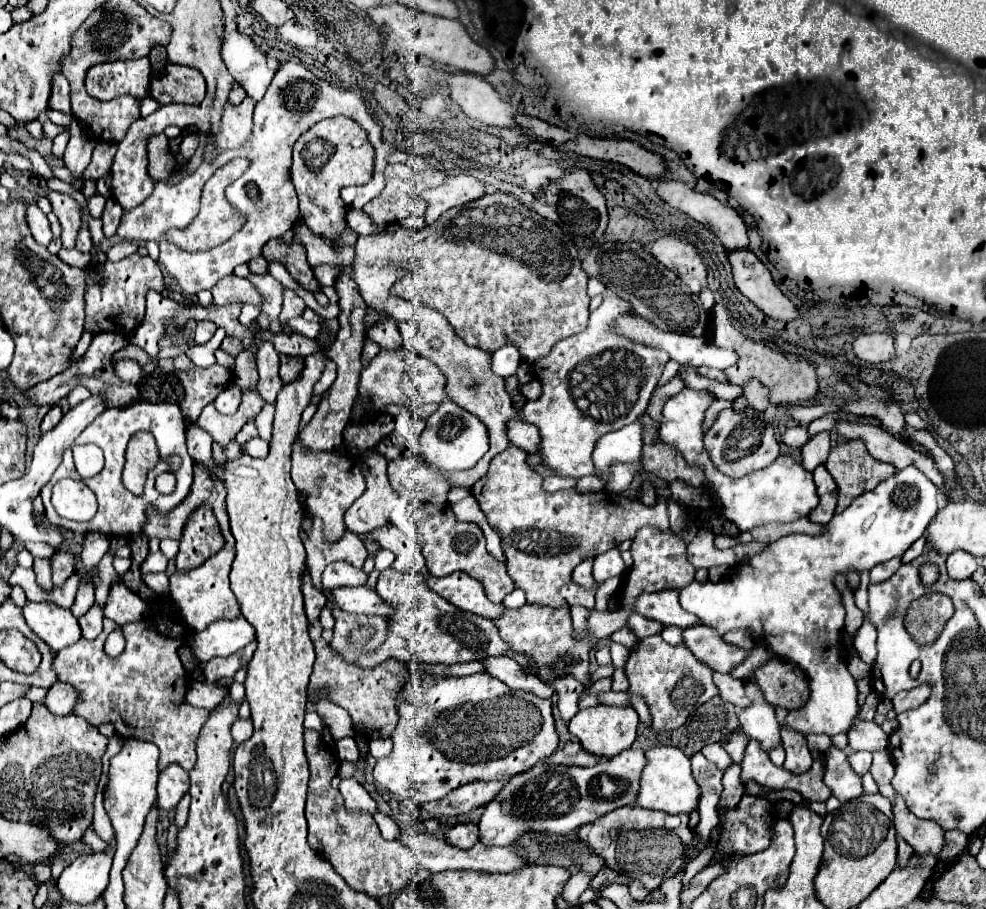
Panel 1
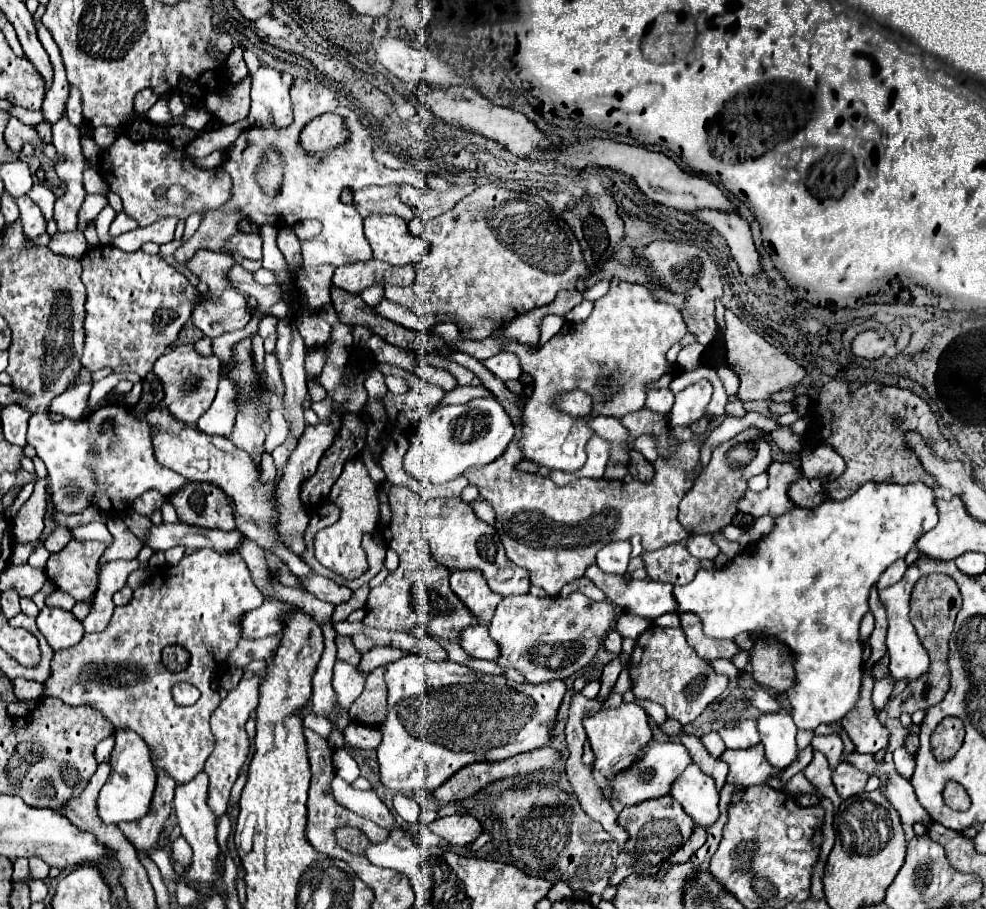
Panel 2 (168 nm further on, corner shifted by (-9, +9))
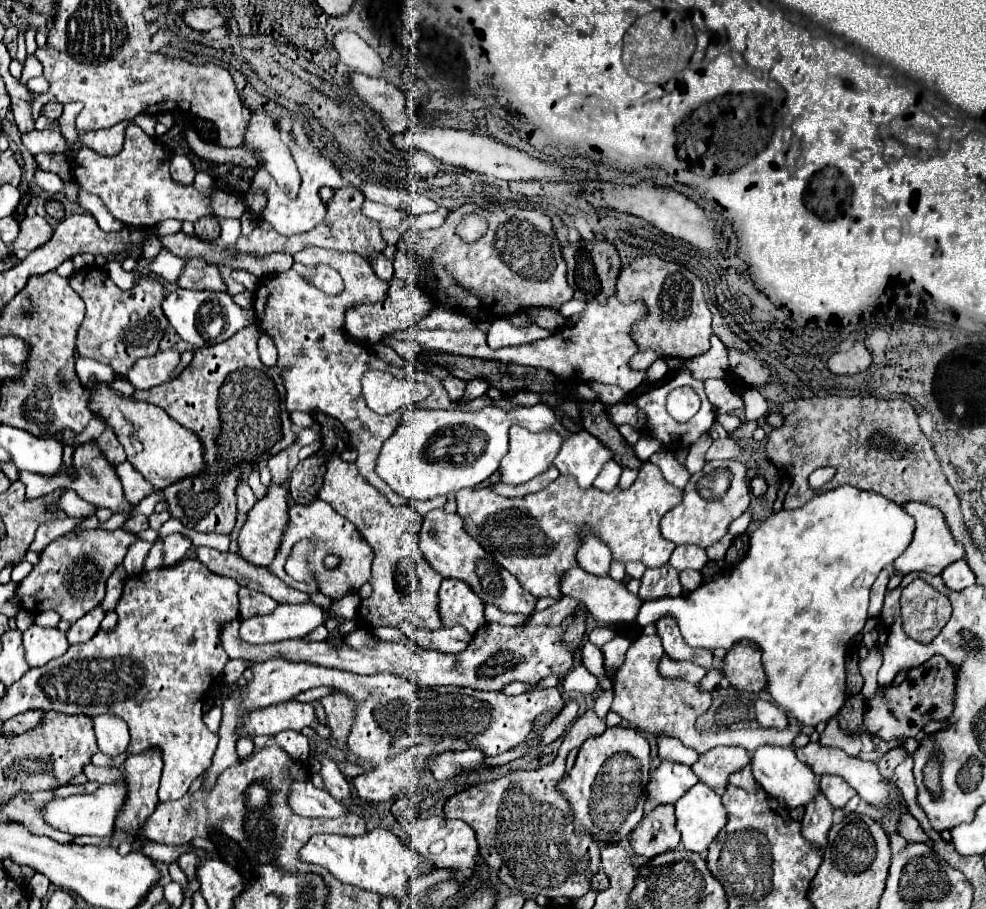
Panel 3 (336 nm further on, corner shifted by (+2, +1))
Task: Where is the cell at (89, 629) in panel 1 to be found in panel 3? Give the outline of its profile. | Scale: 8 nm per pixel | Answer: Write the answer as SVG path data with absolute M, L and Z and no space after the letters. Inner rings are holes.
M96 607L94 611L86 613L82 619L78 619L78 621L68 629L68 633L66 633L68 643L70 643L70 645L78 645L78 643L90 641L90 639L98 633L102 619L104 619L102 607Z

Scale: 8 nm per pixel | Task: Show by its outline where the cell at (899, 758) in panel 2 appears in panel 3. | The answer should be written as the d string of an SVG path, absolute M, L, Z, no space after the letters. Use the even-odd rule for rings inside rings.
M902 801L902 813L904 813L904 815L902 815L902 825L900 825L900 835L906 837L908 841L926 843L928 847L932 847L932 841L928 841L928 837L924 837L924 831L922 831L922 827L918 825L918 821L916 821L912 815L908 815L904 801Z

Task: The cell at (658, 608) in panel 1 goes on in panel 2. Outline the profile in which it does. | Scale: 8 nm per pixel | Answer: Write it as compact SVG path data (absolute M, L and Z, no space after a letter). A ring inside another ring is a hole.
M591 565L585 571L585 577L589 577L617 607L629 609L647 619L657 619L665 613L679 613L673 597L673 585L669 583L659 583L653 579L627 581L623 575L603 573L597 565Z

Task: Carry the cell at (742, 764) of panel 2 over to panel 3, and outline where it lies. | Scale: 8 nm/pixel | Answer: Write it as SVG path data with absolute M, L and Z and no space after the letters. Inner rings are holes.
M714 747L712 751L700 755L692 769L700 769L700 779L708 787L716 789L718 795L722 795L728 783L728 775L748 763L748 753L742 747Z

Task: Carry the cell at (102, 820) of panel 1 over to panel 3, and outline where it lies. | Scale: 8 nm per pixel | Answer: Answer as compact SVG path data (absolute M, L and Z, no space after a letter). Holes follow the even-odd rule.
M152 747L132 755L124 763L124 781L128 787L122 813L116 817L116 829L140 829L158 805L158 785L162 775L162 751Z

